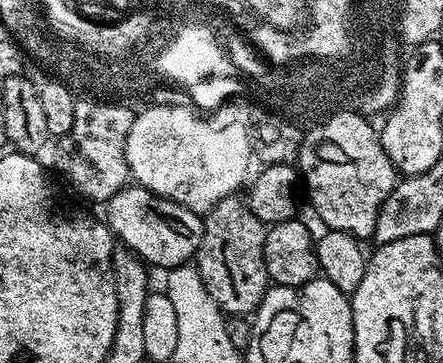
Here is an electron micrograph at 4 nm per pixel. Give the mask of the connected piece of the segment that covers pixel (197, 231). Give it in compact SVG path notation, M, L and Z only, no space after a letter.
M129 184L106 203L106 225L137 258L153 267L171 268L195 259L203 238L204 218L173 198L162 198L139 184Z

